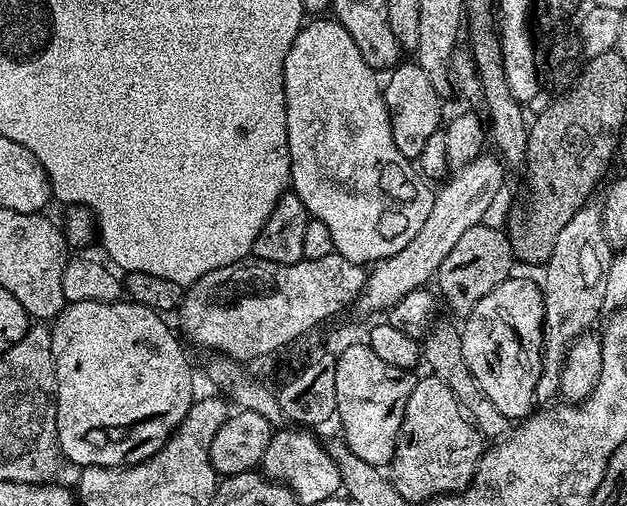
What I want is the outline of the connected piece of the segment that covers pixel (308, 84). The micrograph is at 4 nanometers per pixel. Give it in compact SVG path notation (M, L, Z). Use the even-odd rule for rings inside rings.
M313 18L302 24L295 42L291 42L291 50L285 59L283 66L283 86L285 87L285 109L287 110L287 146L289 147L289 157L291 158L291 174L289 182L291 191L303 202L303 206L309 212L310 217L327 225L327 231L331 233L333 250L347 262L355 262L362 266L372 266L379 260L386 260L388 256L399 254L423 230L423 222L433 209L434 189L428 188L420 171L415 167L414 161L408 160L403 154L399 154L399 149L395 147L395 138L391 138L391 118L387 114L385 105L385 93L382 81L377 81L378 73L363 58L359 46L355 46L355 38L337 21L336 18Z

